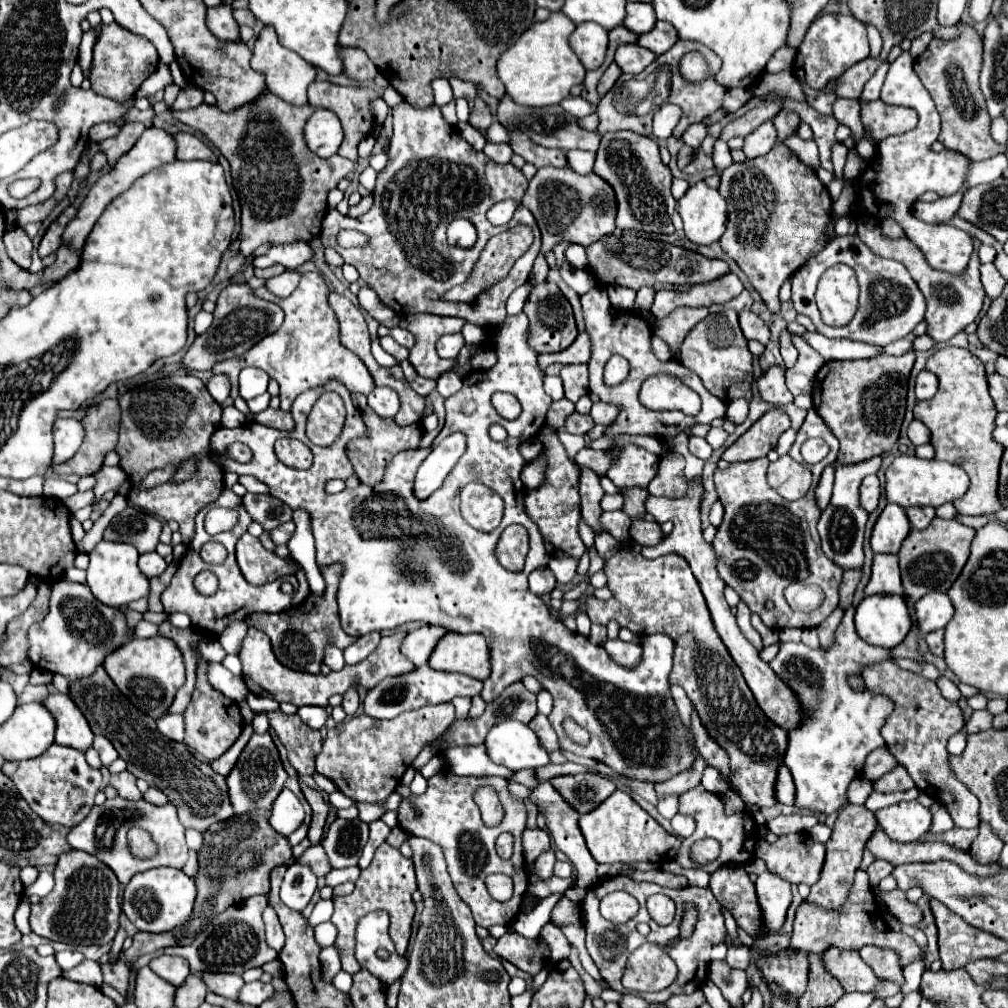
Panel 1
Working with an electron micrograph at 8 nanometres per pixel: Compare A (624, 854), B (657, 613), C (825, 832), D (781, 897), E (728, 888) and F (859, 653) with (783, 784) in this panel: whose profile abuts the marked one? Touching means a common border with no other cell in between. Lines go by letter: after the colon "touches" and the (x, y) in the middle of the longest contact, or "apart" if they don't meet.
A: apart
B: touches (774, 782)
C: apart
D: apart
E: apart
F: touches (792, 781)

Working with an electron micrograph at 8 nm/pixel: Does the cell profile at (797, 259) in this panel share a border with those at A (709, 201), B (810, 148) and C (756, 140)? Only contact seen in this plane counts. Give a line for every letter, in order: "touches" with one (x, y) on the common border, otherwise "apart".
A: touches (726, 213)
B: touches (800, 158)
C: touches (762, 154)

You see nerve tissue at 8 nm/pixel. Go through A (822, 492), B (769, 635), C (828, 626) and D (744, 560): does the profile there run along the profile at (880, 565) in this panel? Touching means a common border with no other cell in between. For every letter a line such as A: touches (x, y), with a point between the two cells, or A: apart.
A: apart
B: apart
C: apart
D: apart

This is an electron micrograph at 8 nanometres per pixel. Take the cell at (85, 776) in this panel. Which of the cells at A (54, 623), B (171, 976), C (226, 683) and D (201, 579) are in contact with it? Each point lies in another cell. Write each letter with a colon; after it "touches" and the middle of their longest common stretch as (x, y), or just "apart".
A: apart
B: apart
C: apart
D: apart

